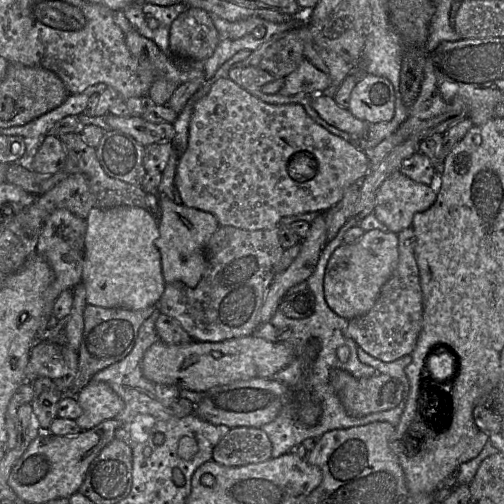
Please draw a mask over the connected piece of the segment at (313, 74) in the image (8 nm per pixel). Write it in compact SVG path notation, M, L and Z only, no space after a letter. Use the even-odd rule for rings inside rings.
M304 59L295 71L284 78L284 85L278 93L283 96L323 94L329 86L329 76Z

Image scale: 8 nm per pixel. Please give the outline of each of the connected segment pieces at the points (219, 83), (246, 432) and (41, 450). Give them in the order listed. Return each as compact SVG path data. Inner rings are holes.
M223 78L217 80L211 86L209 92L194 104L189 124L187 147L184 152L179 155L174 185L182 205L214 215L219 226L230 226L245 231L257 231L277 227L279 221L287 216L295 216L304 213L325 213L338 202L345 189L352 185L357 185L368 171L369 160L367 153L358 149L354 143L347 143L321 128L306 114L301 105L273 105L262 102L230 79Z
M255 427L228 430L213 448L211 460L225 466L239 467L272 458L272 445L266 433Z
M107 419L76 435L57 436L40 432L12 468L8 484L25 503L44 503L58 498L69 498L78 492L91 462L115 438L119 423Z

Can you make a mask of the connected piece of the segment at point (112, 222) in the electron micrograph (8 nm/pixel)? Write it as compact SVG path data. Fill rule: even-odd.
M117 206L101 209L93 207L86 218L84 238L82 283L86 290L86 303L104 308L122 308L133 311L156 305L165 288L161 273L160 253L156 247L158 236L157 220L143 208Z

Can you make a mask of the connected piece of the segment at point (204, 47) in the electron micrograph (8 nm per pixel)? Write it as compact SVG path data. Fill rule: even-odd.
M187 7L171 23L168 53L185 60L203 62L214 51L219 34L210 15L195 7Z

